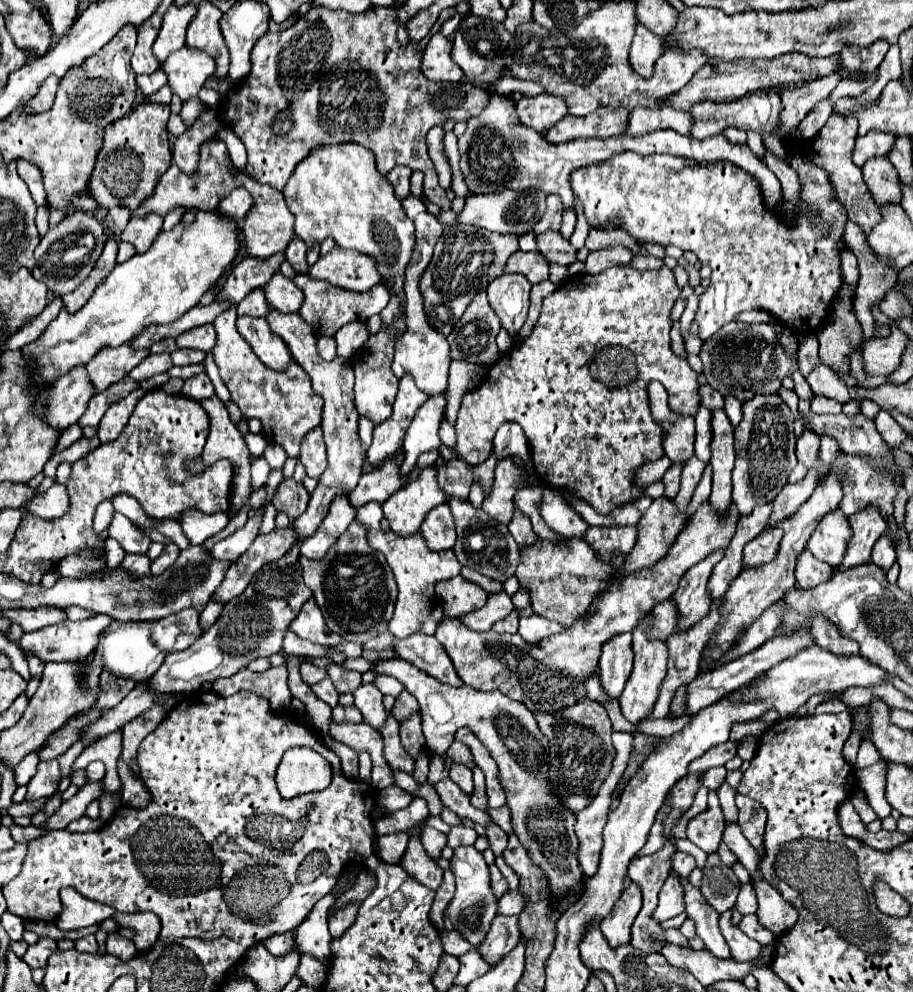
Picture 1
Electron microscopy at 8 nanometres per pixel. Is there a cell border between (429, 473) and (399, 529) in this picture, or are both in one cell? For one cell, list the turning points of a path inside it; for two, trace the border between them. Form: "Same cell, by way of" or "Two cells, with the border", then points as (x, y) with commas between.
Same cell, by way of (423, 500), (399, 521)

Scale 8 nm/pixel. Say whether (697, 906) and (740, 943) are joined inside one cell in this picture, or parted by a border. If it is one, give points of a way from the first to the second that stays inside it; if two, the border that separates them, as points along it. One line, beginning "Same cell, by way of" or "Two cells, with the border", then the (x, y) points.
Two cells, with the border (718, 915), (720, 931), (721, 934), (723, 934), (724, 939), (727, 941), (728, 947), (730, 948), (731, 958)

